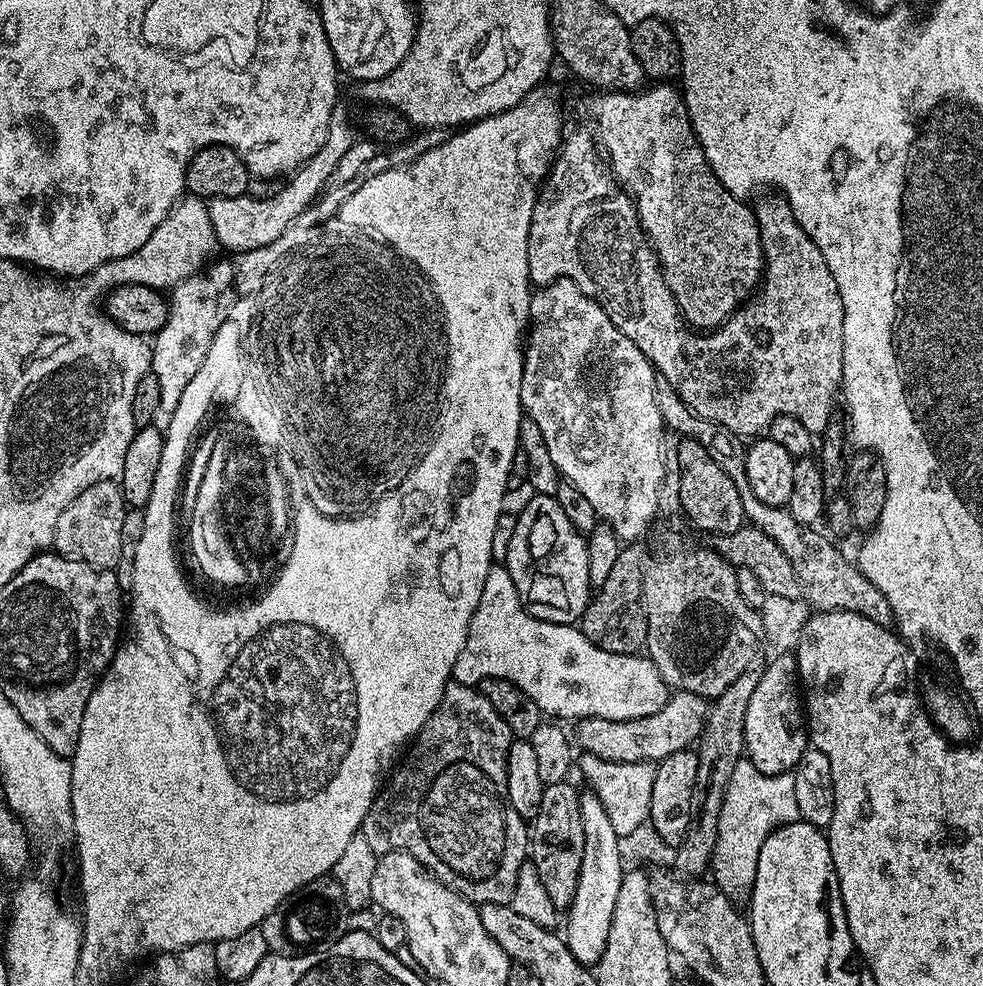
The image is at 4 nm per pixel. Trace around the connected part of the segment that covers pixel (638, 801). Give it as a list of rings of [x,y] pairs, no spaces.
[[[584,752],[578,760],[578,772],[584,775],[587,787],[596,795],[598,802],[606,809],[606,815],[614,826],[619,837],[631,834],[640,824],[649,823],[648,811],[650,810],[650,794],[654,790],[654,774],[656,764],[643,760],[619,764],[598,758],[594,754]]]

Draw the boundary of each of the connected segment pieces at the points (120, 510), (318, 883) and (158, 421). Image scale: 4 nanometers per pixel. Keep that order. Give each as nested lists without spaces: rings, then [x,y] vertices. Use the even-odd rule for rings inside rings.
[[[114,480],[94,482],[94,486],[82,490],[82,494],[62,510],[52,539],[55,551],[91,568],[115,569],[124,552],[124,512],[126,505],[119,483]]]
[[[326,875],[319,876],[314,882],[302,886],[294,894],[290,894],[285,898],[264,919],[264,923],[260,925],[260,929],[266,938],[266,946],[268,947],[269,953],[278,956],[295,956],[297,954],[304,954],[309,950],[315,949],[317,946],[327,946],[333,940],[342,938],[350,928],[348,917],[350,917],[350,911],[346,904],[346,897],[343,893],[342,886],[331,875]]]
[[[288,229],[279,238],[274,238],[274,242],[270,242],[272,248],[262,246],[258,250],[234,252],[225,255],[225,260],[218,261],[219,259],[217,259],[215,262],[209,263],[196,275],[186,278],[171,289],[168,321],[166,326],[162,326],[162,330],[156,333],[154,343],[151,345],[152,355],[156,358],[156,371],[159,372],[158,386],[164,388],[164,397],[160,402],[159,412],[154,412],[151,427],[157,428],[162,433],[168,431],[170,418],[174,418],[174,410],[178,410],[178,398],[182,398],[182,390],[186,390],[186,386],[190,386],[190,378],[194,378],[194,374],[198,374],[198,366],[202,366],[202,362],[212,345],[214,334],[218,334],[222,322],[230,314],[237,299],[241,296],[251,296],[259,292],[261,286],[266,282],[266,277],[273,271],[274,266],[281,263],[282,254],[276,252],[276,248],[280,248],[280,240],[288,240]]]

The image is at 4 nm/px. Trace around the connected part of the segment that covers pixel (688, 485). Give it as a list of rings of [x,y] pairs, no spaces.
[[[681,439],[677,446],[678,463],[682,472],[681,506],[683,515],[688,515],[704,532],[727,534],[745,527],[746,517],[742,498],[734,482],[722,470],[715,455],[703,448],[697,440]]]

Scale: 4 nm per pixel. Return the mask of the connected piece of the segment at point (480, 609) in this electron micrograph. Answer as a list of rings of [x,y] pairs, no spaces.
[[[494,566],[486,574],[486,586],[482,586],[482,598],[478,598],[462,654],[452,667],[452,680],[458,684],[479,686],[490,678],[514,682],[534,698],[545,717],[560,722],[595,716],[637,720],[658,714],[670,699],[668,684],[647,655],[607,652],[587,640],[579,627],[551,624],[530,615],[504,566]]]

